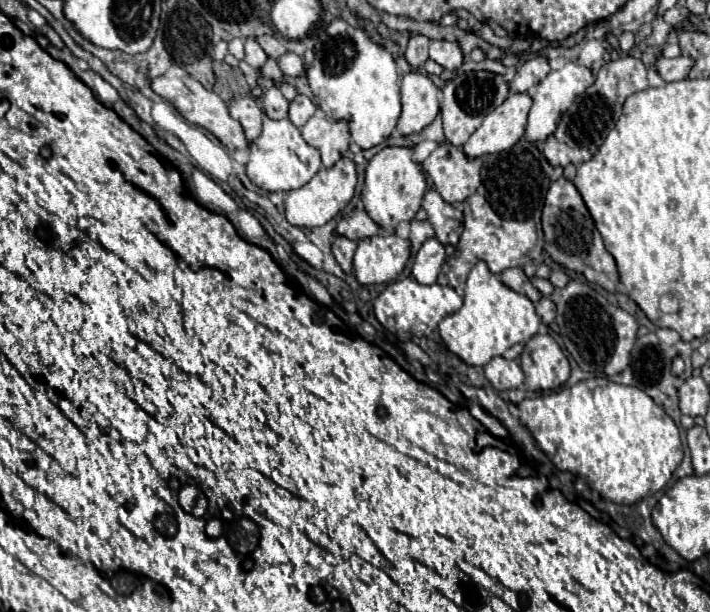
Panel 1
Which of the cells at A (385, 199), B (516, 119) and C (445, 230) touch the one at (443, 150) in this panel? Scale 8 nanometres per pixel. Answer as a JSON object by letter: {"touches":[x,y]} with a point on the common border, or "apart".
{"A":{"touches":[425,173]},"B":{"touches":[468,156]},"C":{"touches":[442,197]}}

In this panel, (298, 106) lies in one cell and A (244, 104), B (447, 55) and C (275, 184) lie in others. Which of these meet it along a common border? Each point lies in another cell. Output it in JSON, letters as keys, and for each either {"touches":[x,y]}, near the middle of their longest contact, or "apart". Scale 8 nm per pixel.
{"A":"apart","B":"apart","C":{"touches":[292,123]}}

